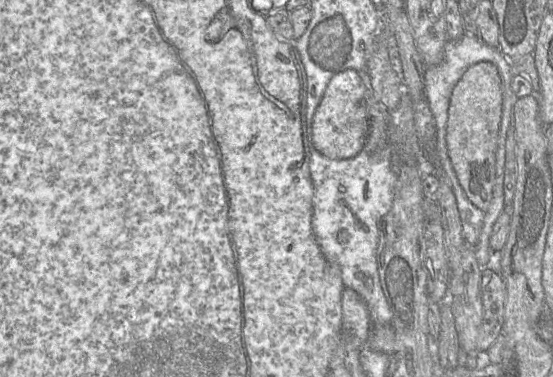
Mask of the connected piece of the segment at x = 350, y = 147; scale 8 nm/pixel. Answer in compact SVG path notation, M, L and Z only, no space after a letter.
M347 69L332 77L314 113L311 148L331 159L350 159L365 147L368 132L367 88L359 73Z

